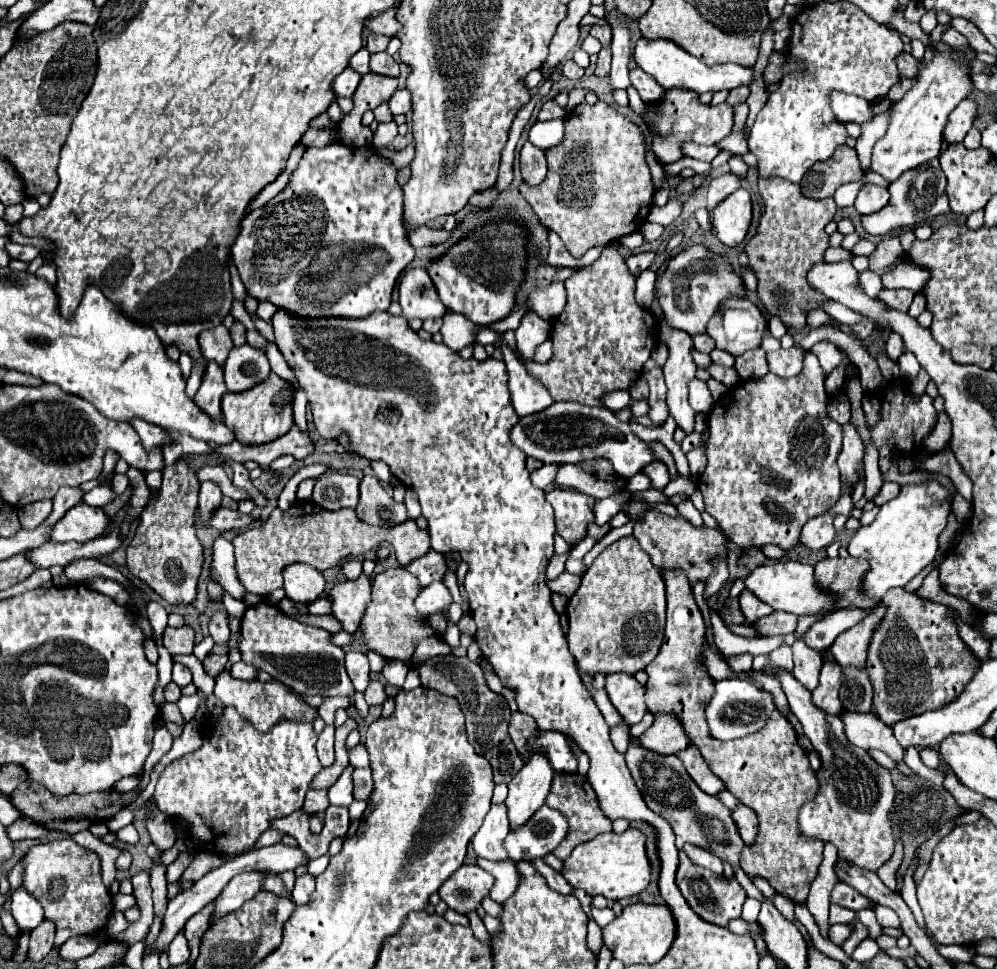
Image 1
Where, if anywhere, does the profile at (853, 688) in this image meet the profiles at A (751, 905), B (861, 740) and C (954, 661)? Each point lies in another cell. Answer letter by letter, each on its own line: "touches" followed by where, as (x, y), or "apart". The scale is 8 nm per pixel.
A: apart
B: touches (857, 711)
C: touches (872, 688)

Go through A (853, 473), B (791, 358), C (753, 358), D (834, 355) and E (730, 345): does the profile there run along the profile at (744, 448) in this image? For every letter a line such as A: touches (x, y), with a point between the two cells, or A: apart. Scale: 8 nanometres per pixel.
A: touches (835, 459)
B: touches (792, 376)
C: touches (755, 379)
D: touches (818, 362)
E: apart

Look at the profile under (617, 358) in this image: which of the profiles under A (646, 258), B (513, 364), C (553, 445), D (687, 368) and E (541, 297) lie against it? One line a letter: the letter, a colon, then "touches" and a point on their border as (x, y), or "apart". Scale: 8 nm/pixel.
A: touches (629, 268)
B: touches (527, 371)
C: touches (579, 403)
D: touches (658, 331)
E: touches (565, 303)

